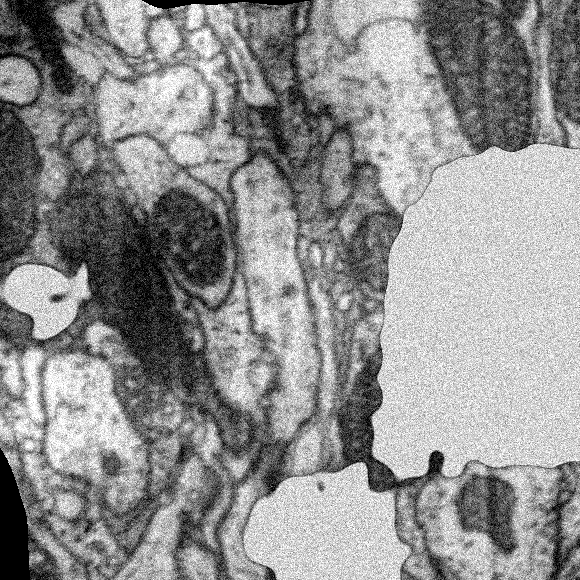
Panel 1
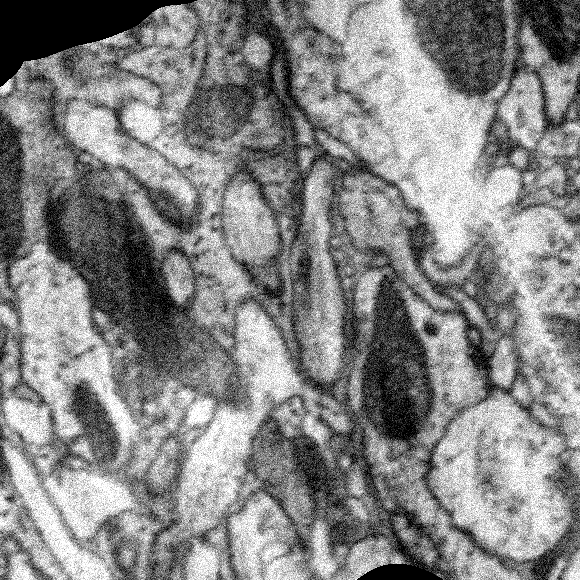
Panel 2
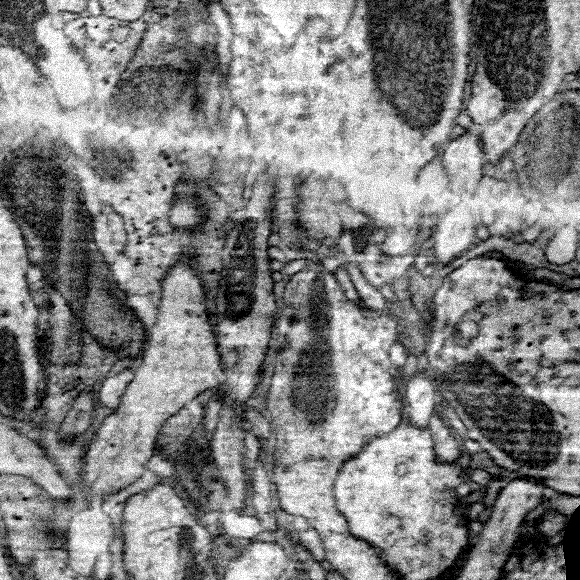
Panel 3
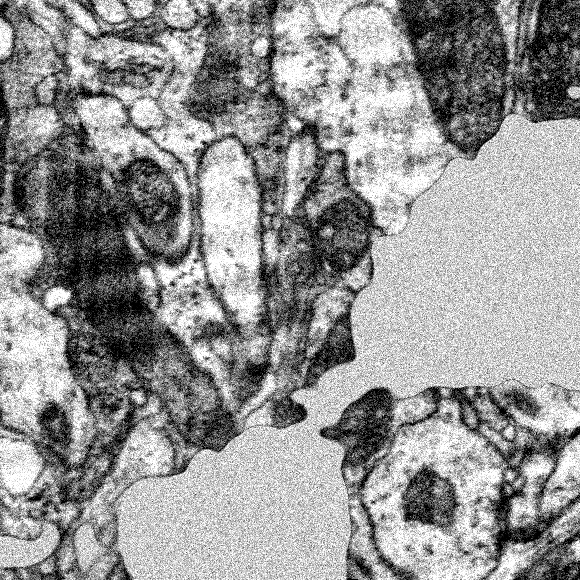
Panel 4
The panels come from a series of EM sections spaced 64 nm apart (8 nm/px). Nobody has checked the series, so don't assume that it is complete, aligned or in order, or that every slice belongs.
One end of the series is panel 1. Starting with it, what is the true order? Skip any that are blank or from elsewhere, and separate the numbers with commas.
1, 4, 2, 3

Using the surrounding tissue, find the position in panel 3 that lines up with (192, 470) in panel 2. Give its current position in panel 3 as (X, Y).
(97, 443)

